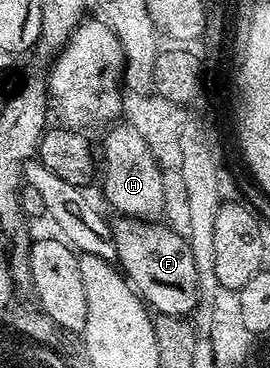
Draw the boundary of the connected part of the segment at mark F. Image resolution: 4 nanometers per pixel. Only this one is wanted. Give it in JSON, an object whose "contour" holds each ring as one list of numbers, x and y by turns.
{"contour":[[121,215,112,220,116,262,134,291,157,315,189,317,199,302,197,259,185,244,185,235,172,226,136,215]]}

